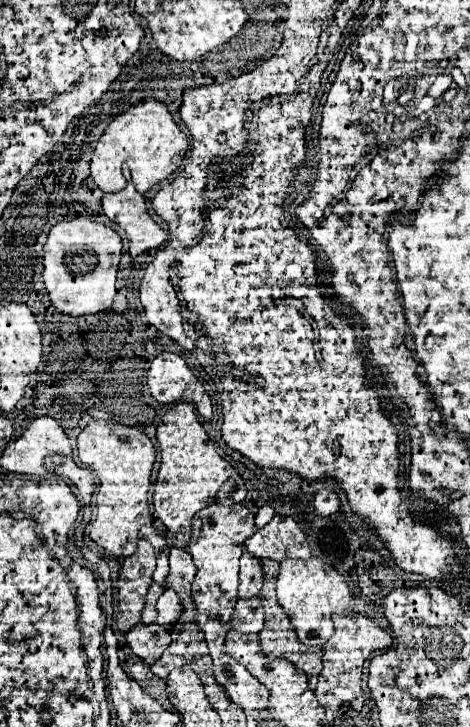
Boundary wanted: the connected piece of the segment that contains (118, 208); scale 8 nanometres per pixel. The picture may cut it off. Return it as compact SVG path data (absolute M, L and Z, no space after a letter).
M126 185L126 189L118 193L104 195L102 209L104 215L120 225L128 235L128 253L132 257L158 249L168 239L168 233L150 217L146 201L142 193L134 189L134 185Z

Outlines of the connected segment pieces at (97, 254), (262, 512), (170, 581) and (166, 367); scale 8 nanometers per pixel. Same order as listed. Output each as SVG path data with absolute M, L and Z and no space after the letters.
M76 217L70 221L56 223L44 245L44 285L52 305L64 315L90 315L106 311L116 293L116 273L122 255L120 235L90 217Z
M268 505L260 507L258 513L256 513L256 527L260 529L260 527L268 525L268 523L272 521L272 517L274 517L274 509L272 509L272 507L268 507Z
M172 547L170 549L170 575L166 577L166 587L174 591L190 591L196 575L196 565L188 551Z
M174 353L154 357L148 369L148 387L152 397L162 405L184 401L196 405L204 419L212 417L212 403L210 409L208 403L202 403L202 397L210 399L202 383L192 375L186 361Z

